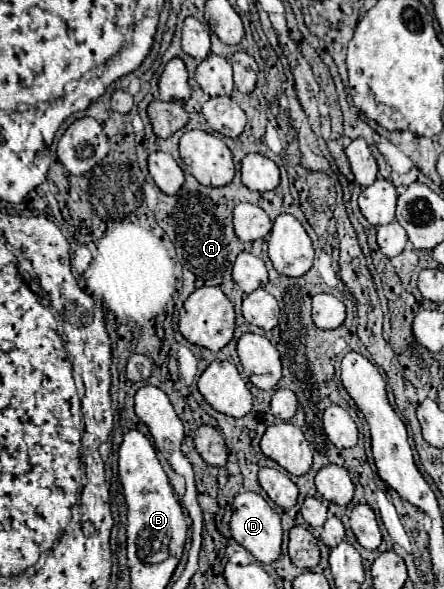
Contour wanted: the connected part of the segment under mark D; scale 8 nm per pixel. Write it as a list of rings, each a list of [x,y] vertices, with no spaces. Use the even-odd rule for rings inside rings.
[[[244,491],[234,497],[232,503],[232,519],[230,519],[230,533],[232,537],[248,549],[256,561],[260,563],[274,563],[280,557],[280,543],[282,543],[282,525],[278,513],[262,499],[262,495]]]

